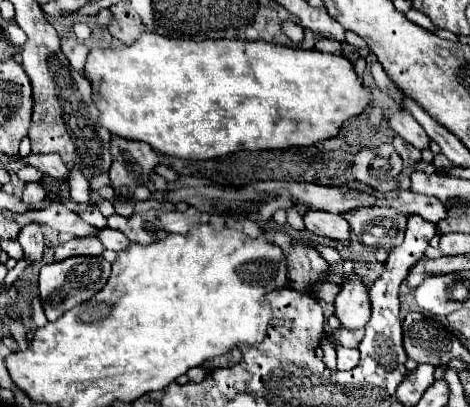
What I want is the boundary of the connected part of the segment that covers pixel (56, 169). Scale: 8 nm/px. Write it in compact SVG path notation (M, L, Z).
M31 153L31 155L17 161L25 165L31 165L31 167L37 167L43 175L49 175L49 177L53 177L57 181L65 181L67 175L69 175L65 163L61 163L61 157L53 155L53 153L47 153L47 155L33 155Z

